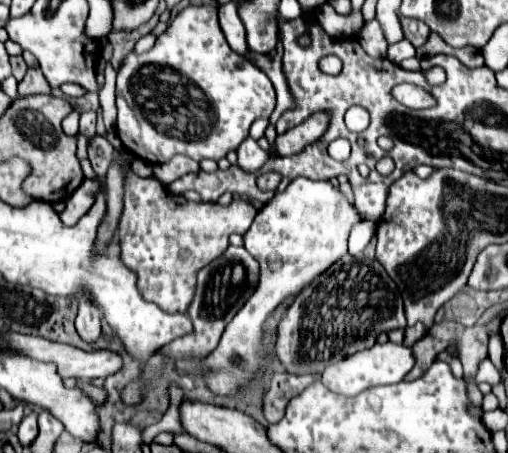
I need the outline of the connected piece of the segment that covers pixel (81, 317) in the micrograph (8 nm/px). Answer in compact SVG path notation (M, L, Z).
M86 295L78 297L78 317L76 317L76 331L86 343L94 343L100 337L100 309L90 303Z

